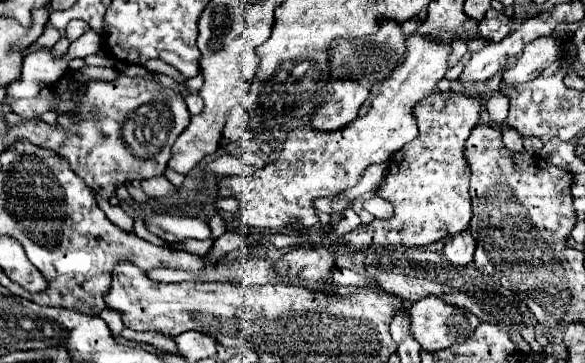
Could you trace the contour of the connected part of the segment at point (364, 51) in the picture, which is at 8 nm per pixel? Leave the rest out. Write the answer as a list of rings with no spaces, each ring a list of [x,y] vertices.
[[[383,22],[381,30],[369,38],[361,38],[355,42],[345,40],[333,40],[331,48],[331,78],[353,78],[363,82],[367,88],[375,86],[383,78],[391,74],[391,70],[399,64],[405,52],[405,40],[401,28],[395,22]]]

